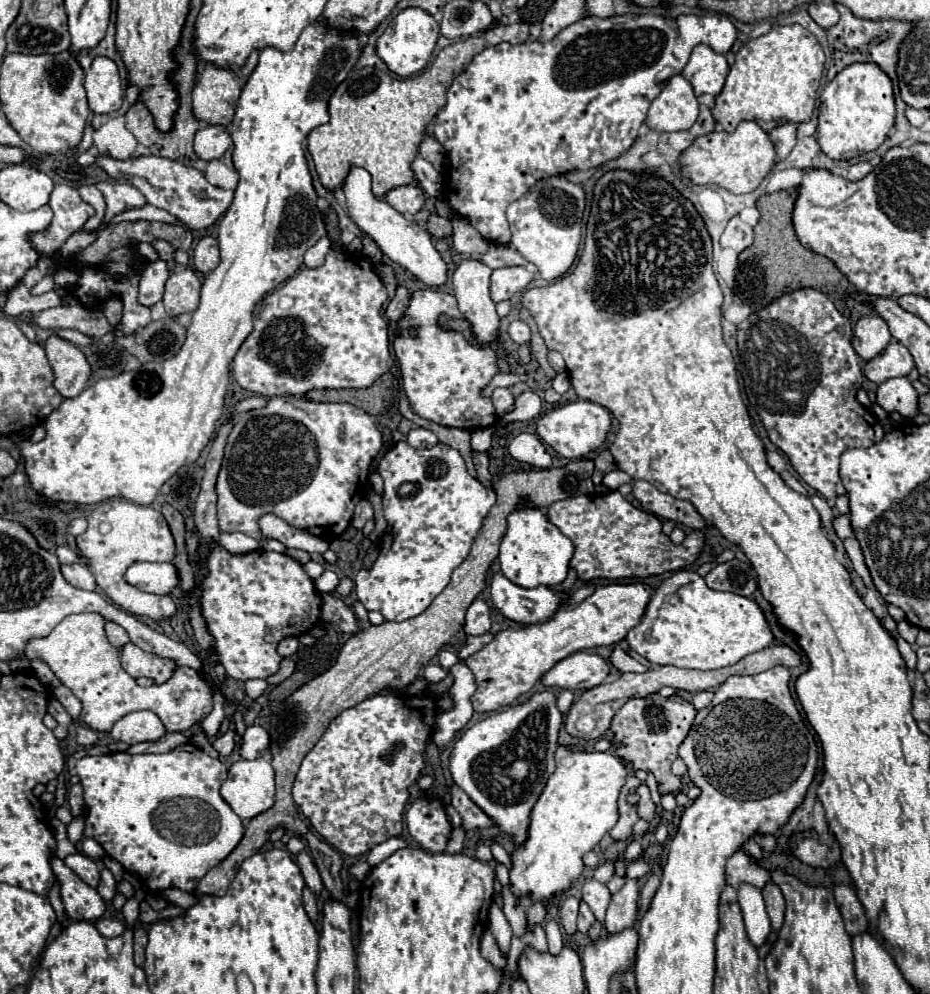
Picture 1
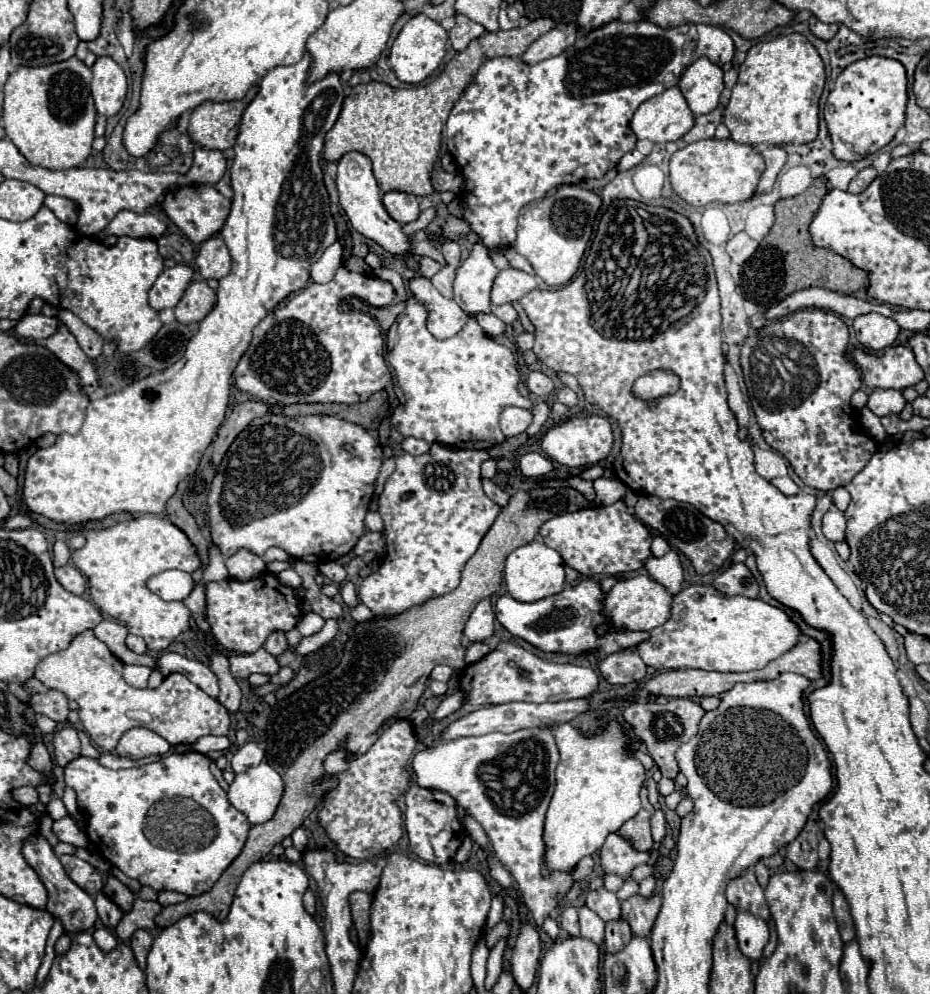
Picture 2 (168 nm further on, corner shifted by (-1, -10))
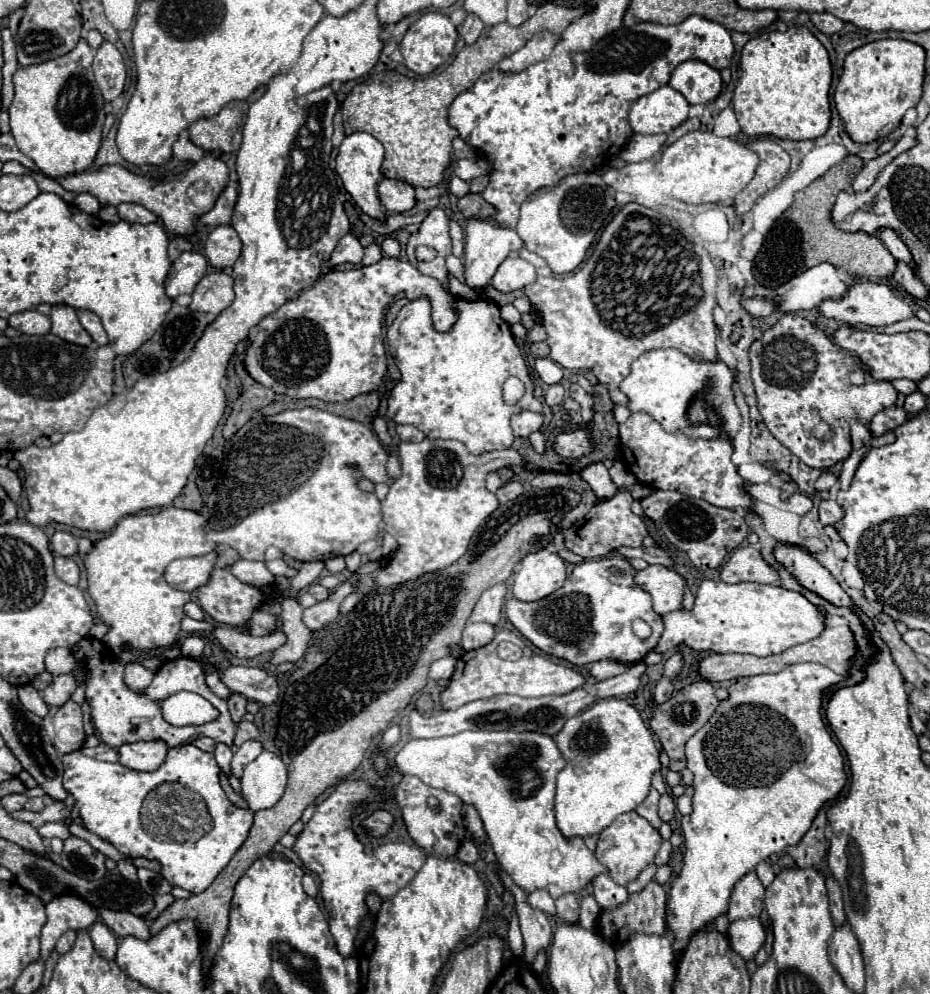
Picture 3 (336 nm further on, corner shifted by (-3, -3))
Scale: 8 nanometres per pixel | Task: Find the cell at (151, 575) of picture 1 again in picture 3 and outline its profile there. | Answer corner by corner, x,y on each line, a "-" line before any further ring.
208,553
204,557
192,557
192,559
176,559
166,567
164,579
170,587
178,591
194,591
196,587
208,581
214,561
216,561
216,553

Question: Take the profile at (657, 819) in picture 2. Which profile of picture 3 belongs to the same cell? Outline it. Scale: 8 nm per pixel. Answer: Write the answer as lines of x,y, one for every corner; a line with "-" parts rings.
668,793
662,795
662,797
660,797
660,805
658,805
658,815
660,815
660,819
662,819
664,823
668,823
668,821
674,817
674,809
676,809
674,799
672,799

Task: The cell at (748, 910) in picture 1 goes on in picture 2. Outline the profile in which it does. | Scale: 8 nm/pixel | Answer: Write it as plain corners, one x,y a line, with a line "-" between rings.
738,912
734,930
738,934
738,948
742,950
742,954
746,954
746,958
750,960
758,960
770,936
766,920
750,912

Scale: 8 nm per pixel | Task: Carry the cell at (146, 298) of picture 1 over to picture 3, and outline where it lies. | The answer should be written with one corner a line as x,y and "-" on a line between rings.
186,251
182,253
170,267
168,277
164,281
164,291
170,299
176,299
178,295
184,293
192,293
196,283
204,277
206,273
206,257
202,257
200,253
194,251

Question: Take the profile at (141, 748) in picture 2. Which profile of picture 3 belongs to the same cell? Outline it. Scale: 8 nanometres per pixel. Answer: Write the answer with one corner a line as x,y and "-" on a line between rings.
162,739
154,741
136,741
136,743
126,743
118,749
120,763
126,767
132,767
136,771
154,771
164,763
166,759
168,745

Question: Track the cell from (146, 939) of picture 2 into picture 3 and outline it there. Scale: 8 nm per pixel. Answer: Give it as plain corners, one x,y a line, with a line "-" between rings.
102,909
100,917
118,937
128,937
128,935
138,937
138,939
150,939
152,937
148,923
142,917
132,915
130,911

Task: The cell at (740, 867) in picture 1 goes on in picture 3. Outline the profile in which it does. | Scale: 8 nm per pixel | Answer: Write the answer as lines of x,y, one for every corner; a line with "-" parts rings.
754,871
746,873
732,889
730,895
730,909
728,909
728,919
744,919
752,915
760,915
764,909
764,887

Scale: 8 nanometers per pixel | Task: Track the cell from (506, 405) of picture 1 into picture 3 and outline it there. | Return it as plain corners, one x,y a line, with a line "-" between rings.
520,411
516,415
512,415
510,419
512,423
512,431
518,437
528,437
532,431
538,431
542,427
542,415
534,413
534,411

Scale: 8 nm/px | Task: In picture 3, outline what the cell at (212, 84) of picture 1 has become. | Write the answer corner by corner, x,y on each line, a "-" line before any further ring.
254,97
244,101
230,101
220,109
220,113
194,121
188,127
190,141
202,147
204,151
238,151
242,143
242,125
246,109
252,101

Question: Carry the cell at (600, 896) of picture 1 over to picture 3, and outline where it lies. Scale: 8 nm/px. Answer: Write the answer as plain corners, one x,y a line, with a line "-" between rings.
598,875
592,881
592,887
594,887
594,899
602,909
614,909
628,899
626,887
620,887
608,875

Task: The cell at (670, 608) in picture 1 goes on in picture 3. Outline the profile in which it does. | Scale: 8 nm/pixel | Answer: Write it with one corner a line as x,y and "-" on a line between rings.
712,579
700,583
690,611
672,611
664,615
662,621
664,633
654,647
656,653
666,653
678,645
686,645
692,651
750,653
756,657
770,657
792,645
814,639
824,629
824,615
796,591
760,583
728,585

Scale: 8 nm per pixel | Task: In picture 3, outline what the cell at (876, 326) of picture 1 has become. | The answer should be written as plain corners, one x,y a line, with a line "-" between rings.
872,281
852,285
844,299
824,301
820,305
820,313
824,317
832,317
832,319
838,319
838,321
844,321
844,323
850,323
850,325
862,323
862,325
870,325
870,327
886,327
886,325
904,321
904,319
914,315
910,305
904,299
896,297
894,291
890,289
890,285
886,285
886,283
872,283

